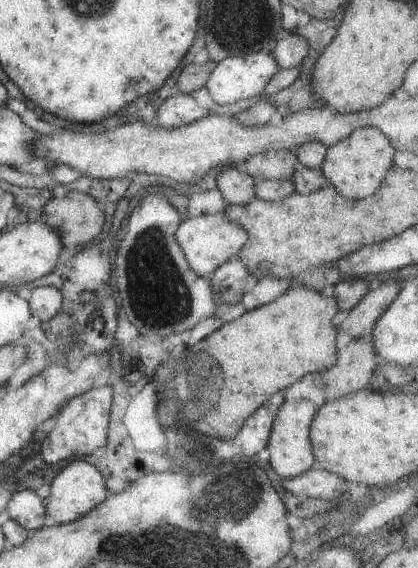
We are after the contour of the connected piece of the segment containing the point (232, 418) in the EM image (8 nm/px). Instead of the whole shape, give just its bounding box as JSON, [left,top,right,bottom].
[151,277,369,440]

